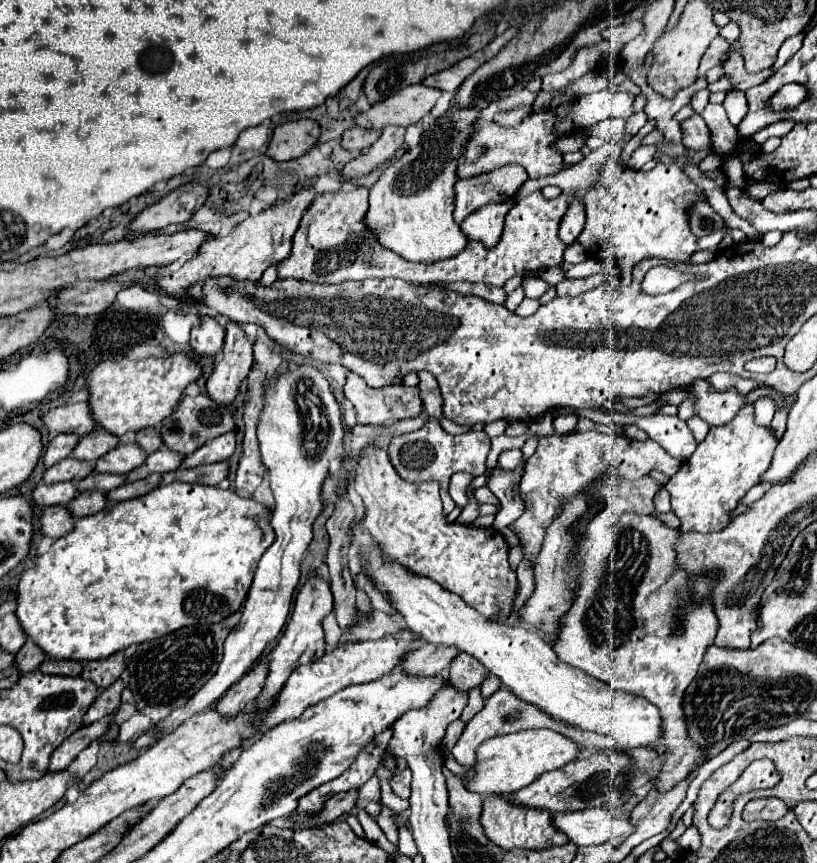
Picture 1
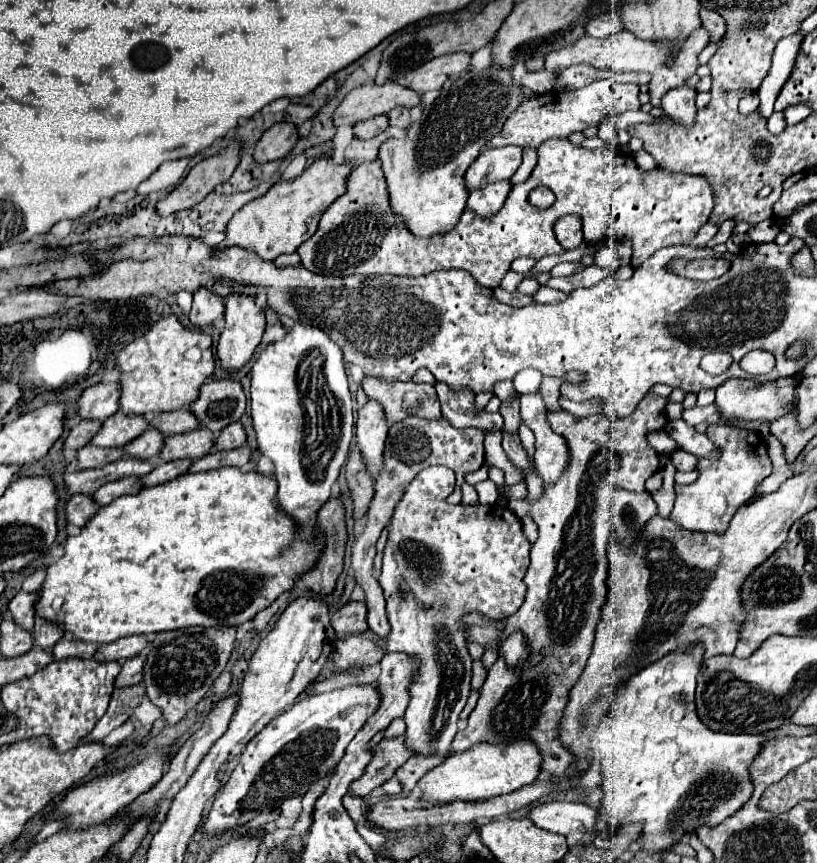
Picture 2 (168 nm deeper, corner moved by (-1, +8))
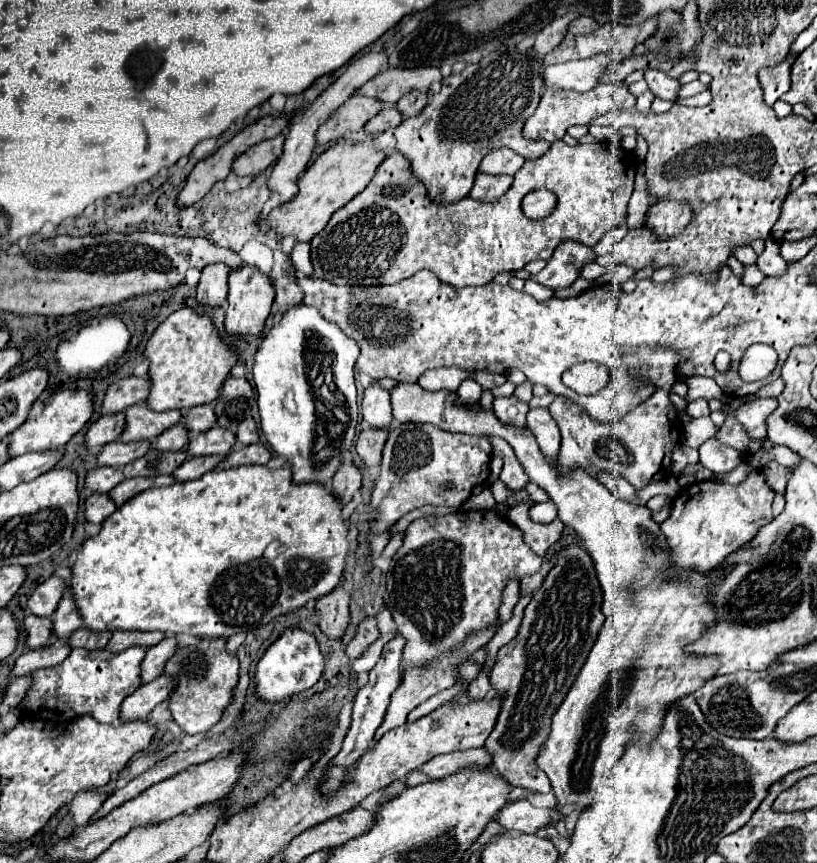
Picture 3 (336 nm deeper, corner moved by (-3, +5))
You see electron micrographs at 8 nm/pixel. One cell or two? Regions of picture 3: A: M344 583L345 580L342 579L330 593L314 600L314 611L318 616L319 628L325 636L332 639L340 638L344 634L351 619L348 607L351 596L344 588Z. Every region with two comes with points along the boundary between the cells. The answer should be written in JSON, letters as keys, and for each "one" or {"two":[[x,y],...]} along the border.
{"A":"one"}

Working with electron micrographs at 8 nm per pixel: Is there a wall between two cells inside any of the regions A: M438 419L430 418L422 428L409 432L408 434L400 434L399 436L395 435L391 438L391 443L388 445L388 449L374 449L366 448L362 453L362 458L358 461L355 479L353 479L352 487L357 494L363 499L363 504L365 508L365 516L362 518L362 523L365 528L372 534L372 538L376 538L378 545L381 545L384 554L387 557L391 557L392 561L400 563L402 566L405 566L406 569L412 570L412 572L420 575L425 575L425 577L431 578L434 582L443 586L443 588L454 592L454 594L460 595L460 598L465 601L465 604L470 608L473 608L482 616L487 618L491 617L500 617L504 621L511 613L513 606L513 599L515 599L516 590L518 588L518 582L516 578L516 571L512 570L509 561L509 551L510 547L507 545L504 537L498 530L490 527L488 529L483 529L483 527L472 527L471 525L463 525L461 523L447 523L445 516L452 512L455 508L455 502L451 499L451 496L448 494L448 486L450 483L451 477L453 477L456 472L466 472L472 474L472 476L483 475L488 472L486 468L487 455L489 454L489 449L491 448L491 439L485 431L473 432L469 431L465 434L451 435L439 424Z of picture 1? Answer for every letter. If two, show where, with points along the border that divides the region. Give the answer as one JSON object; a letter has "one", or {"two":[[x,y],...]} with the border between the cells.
{"A":{"two":[[388,449],[390,463],[402,477],[413,482],[434,480],[439,485],[445,515]]}}

